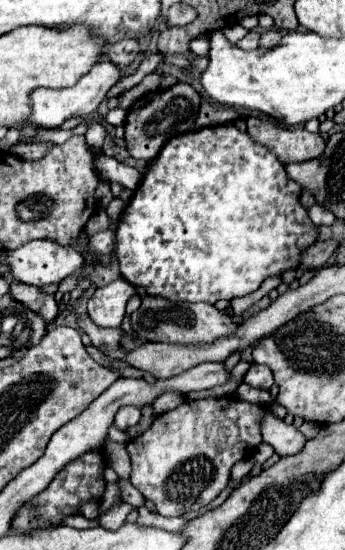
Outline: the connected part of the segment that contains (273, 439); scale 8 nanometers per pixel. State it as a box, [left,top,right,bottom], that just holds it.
[262,412,308,456]

